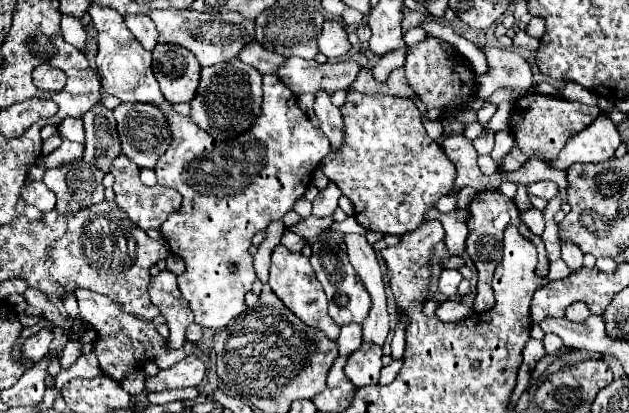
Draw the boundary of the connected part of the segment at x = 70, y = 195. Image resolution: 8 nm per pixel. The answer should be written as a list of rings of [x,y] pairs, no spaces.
[[[79,163],[51,169],[45,173],[43,183],[57,195],[57,211],[81,211],[103,197],[103,175],[99,171],[77,171]]]

